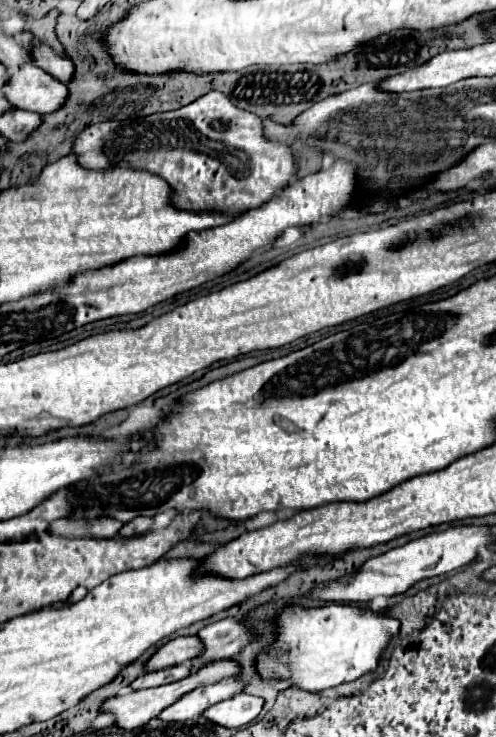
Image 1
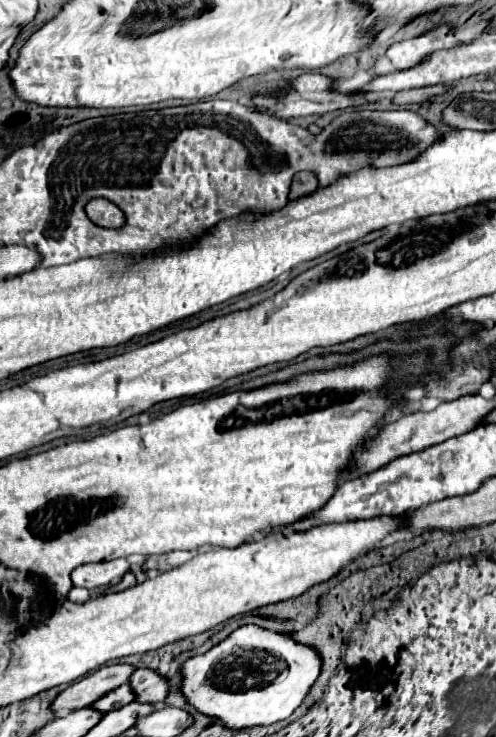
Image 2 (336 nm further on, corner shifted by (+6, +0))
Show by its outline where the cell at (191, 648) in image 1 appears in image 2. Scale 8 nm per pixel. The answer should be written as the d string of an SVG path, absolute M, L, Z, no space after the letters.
M122 664L98 668L96 672L88 674L82 680L76 680L66 690L62 690L52 702L52 712L56 716L62 716L58 712L72 712L92 706L100 696L104 696L112 688L128 682L132 670L134 670L132 666L122 666Z

